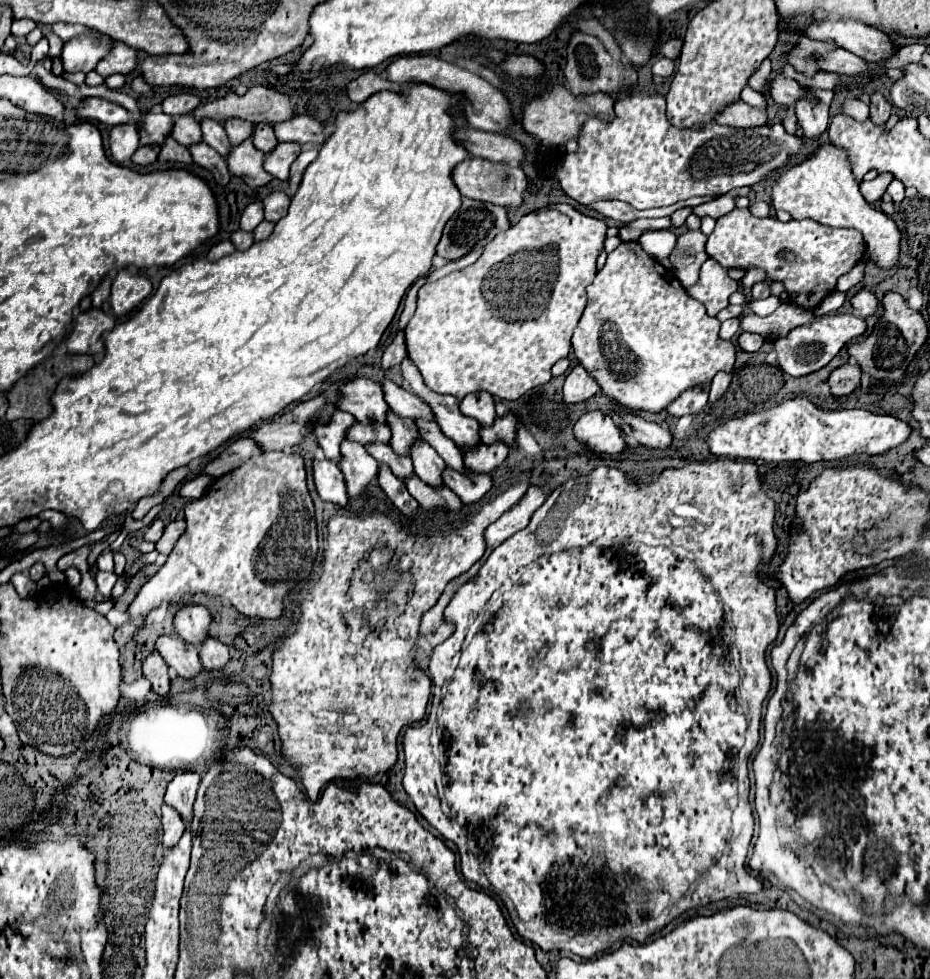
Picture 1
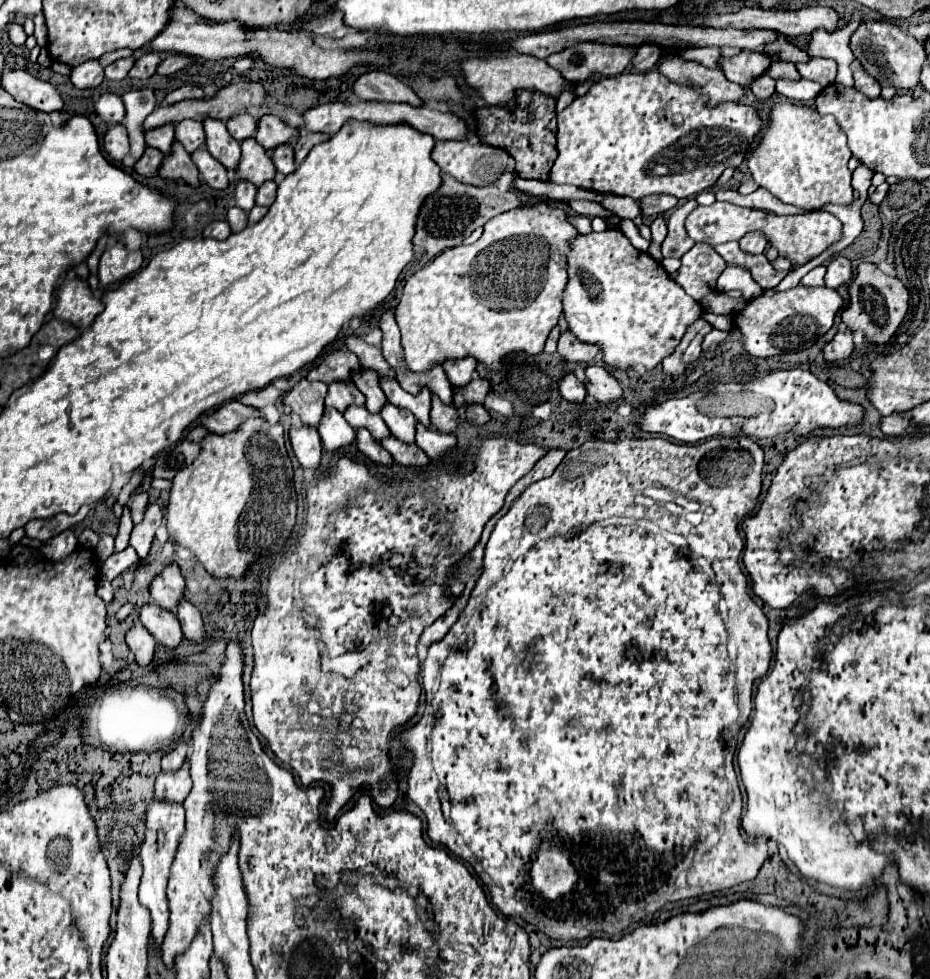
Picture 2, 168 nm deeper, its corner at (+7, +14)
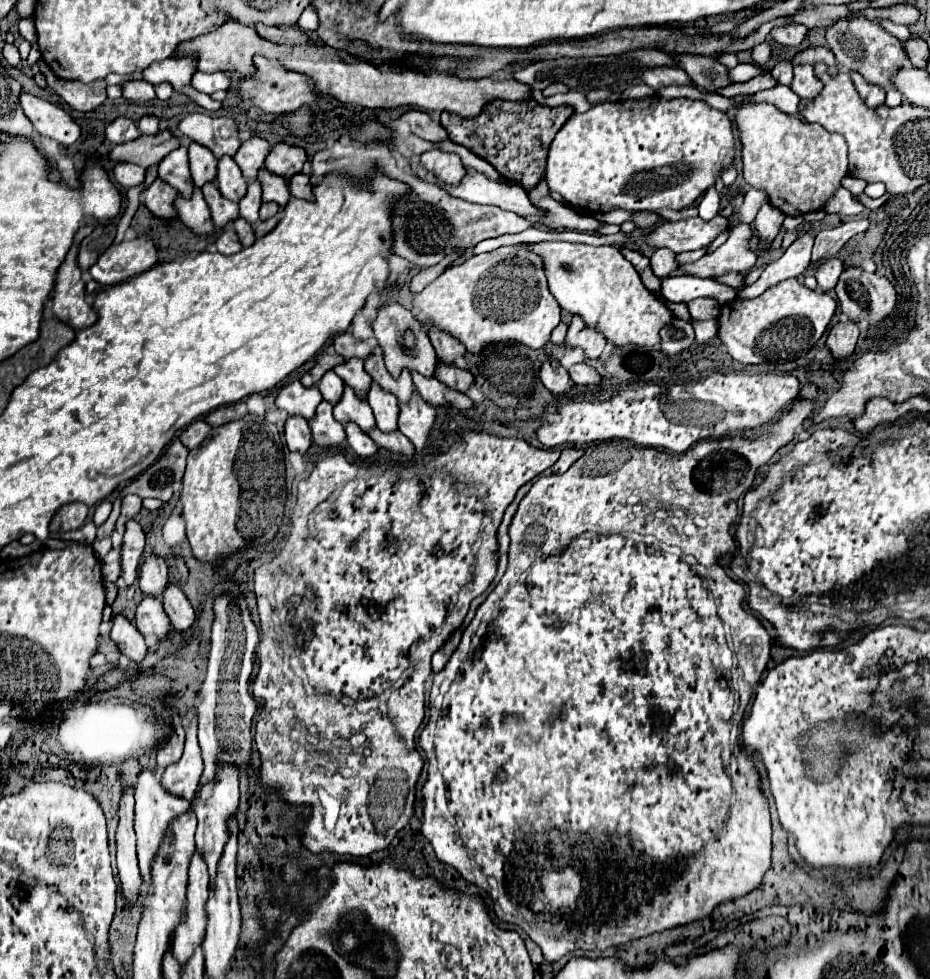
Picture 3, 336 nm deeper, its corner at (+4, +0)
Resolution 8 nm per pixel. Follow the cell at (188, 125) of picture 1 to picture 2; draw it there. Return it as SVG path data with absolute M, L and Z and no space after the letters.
M183 119L183 121L175 123L175 139L179 143L183 143L183 147L187 149L187 153L193 153L195 149L199 149L199 147L205 145L203 125L199 121Z

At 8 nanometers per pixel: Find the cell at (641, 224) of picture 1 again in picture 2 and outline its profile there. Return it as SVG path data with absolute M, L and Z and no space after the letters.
M569 201L571 209L579 215L587 215L587 217L601 217L605 221L611 221L611 217L615 217L613 211L605 209L601 203L595 201Z

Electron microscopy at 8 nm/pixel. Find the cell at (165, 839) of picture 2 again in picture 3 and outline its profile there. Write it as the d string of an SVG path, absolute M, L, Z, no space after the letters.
M144 767L138 775L136 783L136 805L134 805L134 831L136 831L136 849L138 849L138 863L140 863L140 873L146 883L150 883L150 861L154 859L162 839L164 839L164 829L168 829L170 819L178 817L186 807L190 807L188 799L182 799L180 795L174 795L164 789L160 783L160 773Z

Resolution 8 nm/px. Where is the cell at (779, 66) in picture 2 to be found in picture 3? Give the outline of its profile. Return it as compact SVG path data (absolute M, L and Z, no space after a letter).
M778 61L774 67L772 67L772 77L782 83L782 85L790 85L790 75L792 75L792 63L790 61Z

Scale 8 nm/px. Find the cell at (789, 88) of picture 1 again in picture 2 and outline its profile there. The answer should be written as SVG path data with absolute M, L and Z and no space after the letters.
M741 51L737 57L731 57L731 59L721 57L721 69L725 77L743 87L749 87L757 77L761 77L769 65L771 65L771 59L755 51Z

